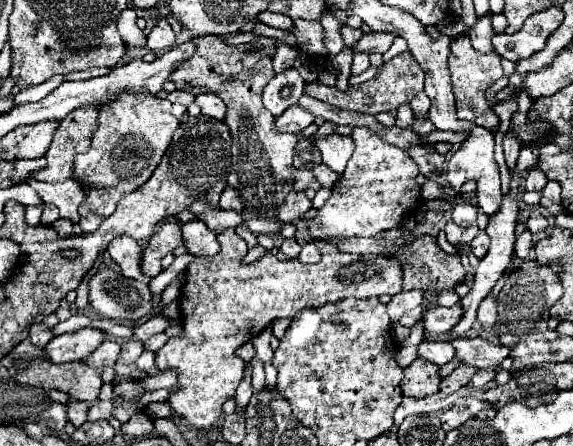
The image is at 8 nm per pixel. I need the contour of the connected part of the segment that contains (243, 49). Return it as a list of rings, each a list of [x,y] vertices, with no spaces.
[[[217,35],[199,37],[195,55],[171,73],[171,81],[175,81],[177,89],[181,91],[211,91],[223,99],[223,103],[227,105],[225,119],[233,135],[229,187],[237,191],[249,217],[275,219],[277,209],[283,205],[289,193],[319,189],[321,185],[315,179],[313,171],[295,171],[293,167],[293,149],[297,145],[297,135],[273,131],[275,117],[261,103],[261,91],[275,77],[275,71],[269,55],[263,55],[253,69],[245,69],[243,57],[251,53],[251,49],[251,43],[229,45]]]

